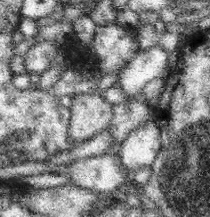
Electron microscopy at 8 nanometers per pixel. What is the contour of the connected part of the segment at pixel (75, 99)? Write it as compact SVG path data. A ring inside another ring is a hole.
M99 93L72 95L68 129L70 141L83 143L107 128L112 120L113 106Z

